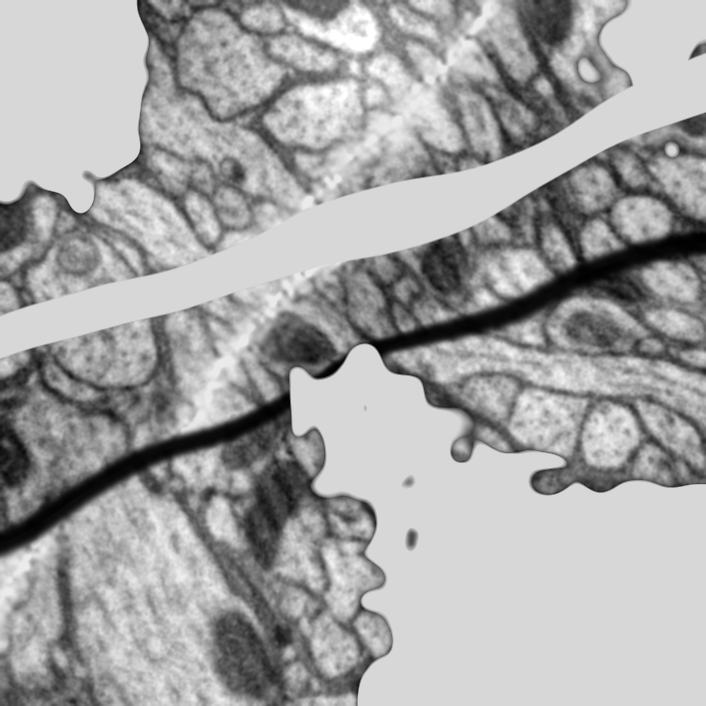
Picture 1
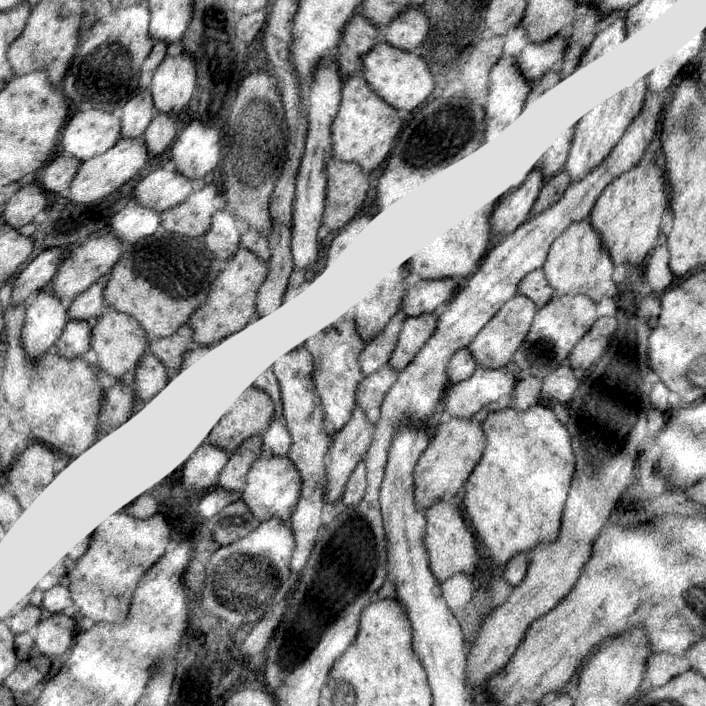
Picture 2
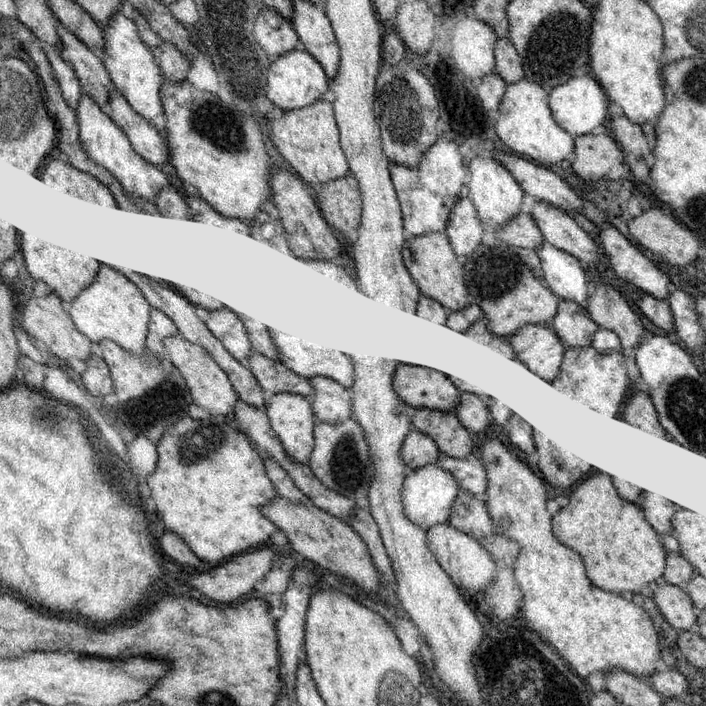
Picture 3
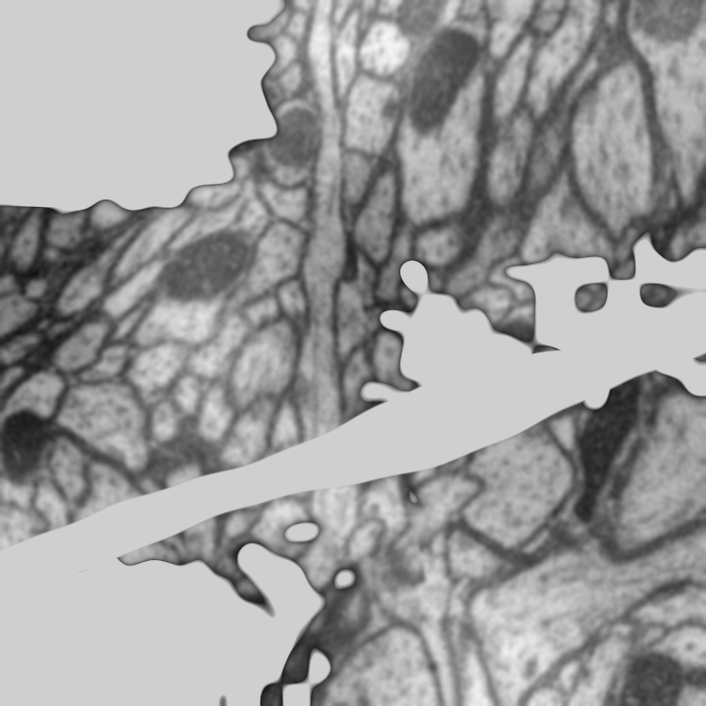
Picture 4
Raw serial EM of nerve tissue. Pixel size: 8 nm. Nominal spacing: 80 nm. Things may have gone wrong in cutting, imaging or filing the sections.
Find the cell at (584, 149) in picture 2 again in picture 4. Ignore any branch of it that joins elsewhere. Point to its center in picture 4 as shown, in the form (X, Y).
(564, 51)

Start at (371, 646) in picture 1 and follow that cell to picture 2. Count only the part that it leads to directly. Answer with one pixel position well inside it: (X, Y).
(629, 216)

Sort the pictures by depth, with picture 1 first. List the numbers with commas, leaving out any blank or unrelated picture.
1, 3, 4, 2

